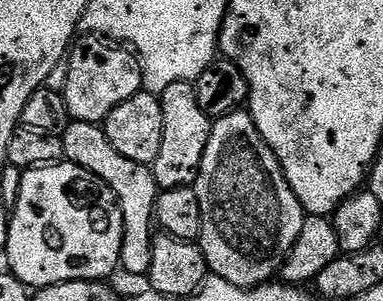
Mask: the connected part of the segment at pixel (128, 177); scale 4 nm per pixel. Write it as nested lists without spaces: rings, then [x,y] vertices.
[[[76,123],[69,125],[69,129],[61,137],[63,140],[63,154],[70,162],[79,167],[89,169],[119,199],[119,207],[123,211],[123,245],[119,266],[131,275],[146,276],[153,265],[153,220],[155,217],[155,203],[159,200],[161,188],[155,180],[154,170],[146,163],[129,161],[129,157],[121,157],[113,145],[109,145],[109,137],[105,137],[102,126],[98,123]]]

